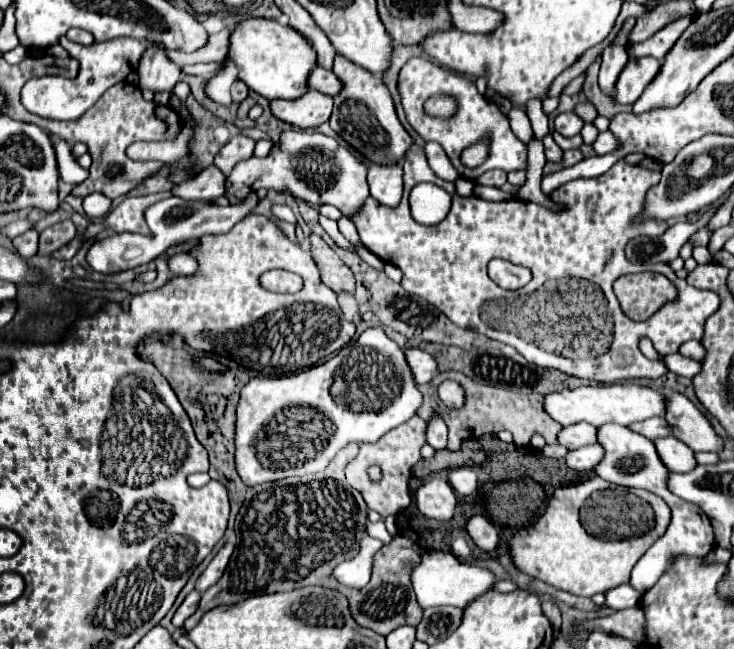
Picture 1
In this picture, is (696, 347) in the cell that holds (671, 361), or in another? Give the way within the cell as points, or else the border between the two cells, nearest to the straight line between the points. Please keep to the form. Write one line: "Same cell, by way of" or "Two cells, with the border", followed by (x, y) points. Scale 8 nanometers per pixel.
Two cells, with the border (679, 353), (682, 353), (686, 358), (691, 358), (692, 360), (697, 360), (698, 362), (702, 363)

